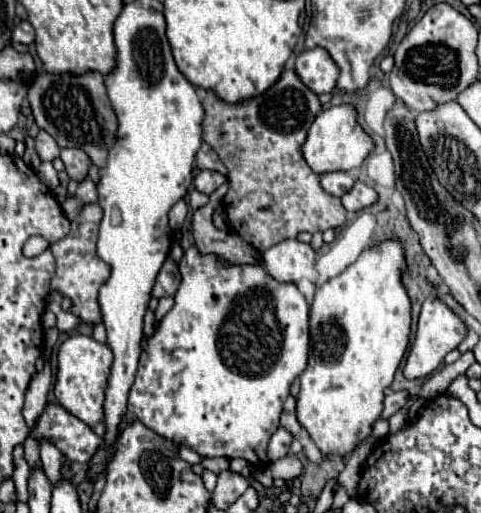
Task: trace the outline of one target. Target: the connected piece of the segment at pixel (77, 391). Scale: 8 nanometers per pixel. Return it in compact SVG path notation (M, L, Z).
M82 333L70 335L60 345L54 395L62 407L66 407L74 417L84 421L88 427L94 427L98 421L104 419L102 403L104 403L104 391L106 391L112 359L114 359L114 355L108 345L98 343L96 339L82 335Z

